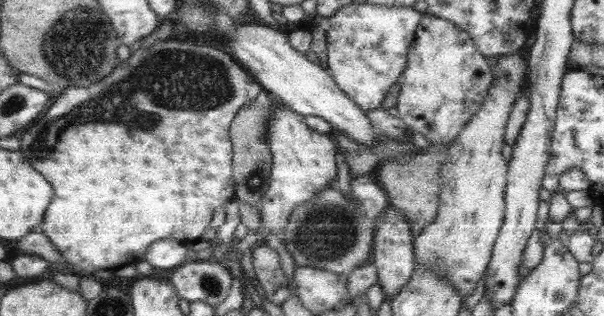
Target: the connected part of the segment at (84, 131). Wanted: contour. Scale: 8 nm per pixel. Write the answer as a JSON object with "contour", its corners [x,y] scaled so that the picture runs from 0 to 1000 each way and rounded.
{"contour":[[[293,127],[263,130],[257,142],[220,165],[197,222],[190,222],[154,278],[114,278],[79,351],[60,377],[38,421],[35,481],[41,500],[88,585],[94,620],[81,652],[81,671],[68,709],[68,728],[93,775],[111,835],[119,835],[131,870],[152,873],[157,854],[190,854],[215,832],[242,823],[240,807],[253,769],[267,756],[290,756],[316,782],[333,775],[333,747],[349,715],[356,665],[376,649],[391,627],[391,560],[387,532],[387,462],[384,453],[384,392],[391,367],[421,323],[435,291],[430,256],[402,206],[396,206],[376,158],[353,146],[326,146]]]}

